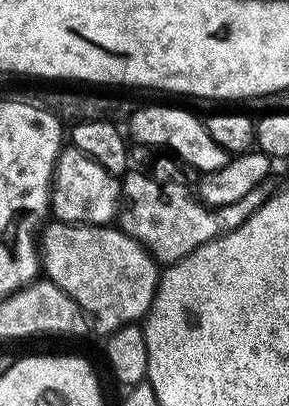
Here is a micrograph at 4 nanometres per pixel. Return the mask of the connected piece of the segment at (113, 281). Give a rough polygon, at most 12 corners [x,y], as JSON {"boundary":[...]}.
{"boundary":[[50,222],[44,274],[105,333],[136,324],[158,264],[116,226]]}

